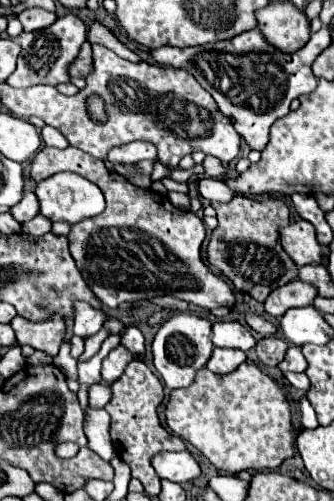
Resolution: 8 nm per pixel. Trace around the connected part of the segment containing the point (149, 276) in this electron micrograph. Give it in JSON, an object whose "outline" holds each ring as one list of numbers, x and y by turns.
{"outline":[[45,146,31,162,31,178,35,182,63,170,81,174,105,194,105,210,95,218,73,224,67,240,81,276,107,308,115,310,123,302,139,302,155,294,171,294,201,308,237,308,233,288,201,260,205,226,197,214,175,208,167,196,151,188,133,186,127,178,107,170,103,160,91,158,73,146,65,150]]}

